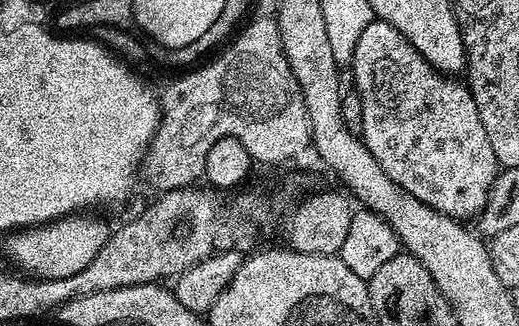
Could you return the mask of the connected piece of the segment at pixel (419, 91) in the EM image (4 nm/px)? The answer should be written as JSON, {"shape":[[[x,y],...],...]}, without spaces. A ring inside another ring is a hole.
{"shape":[[[381,21],[370,23],[368,29],[364,29],[364,33],[360,33],[360,41],[356,41],[356,53],[354,54],[352,64],[353,71],[353,90],[360,97],[360,105],[364,109],[364,129],[360,138],[372,153],[372,157],[376,157],[380,169],[384,169],[384,173],[388,173],[388,177],[392,177],[392,181],[396,181],[396,185],[400,185],[400,189],[412,193],[412,197],[416,197],[424,205],[428,205],[448,217],[459,221],[470,221],[478,216],[486,204],[488,193],[492,189],[494,179],[499,173],[500,164],[496,153],[492,153],[492,145],[488,141],[488,133],[484,133],[484,121],[480,121],[480,109],[476,109],[476,101],[472,97],[469,86],[462,81],[457,83],[454,80],[457,78],[438,71],[428,61],[424,61],[424,57],[410,44],[408,37],[404,37],[404,33],[400,33],[392,25]]]}

